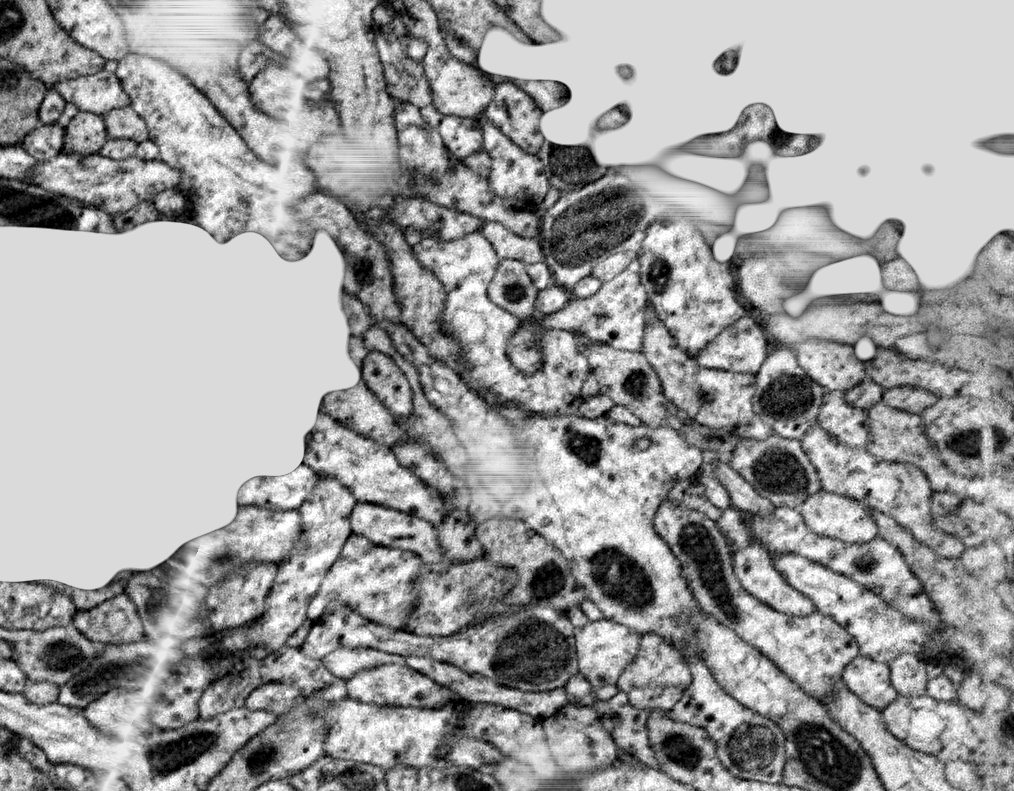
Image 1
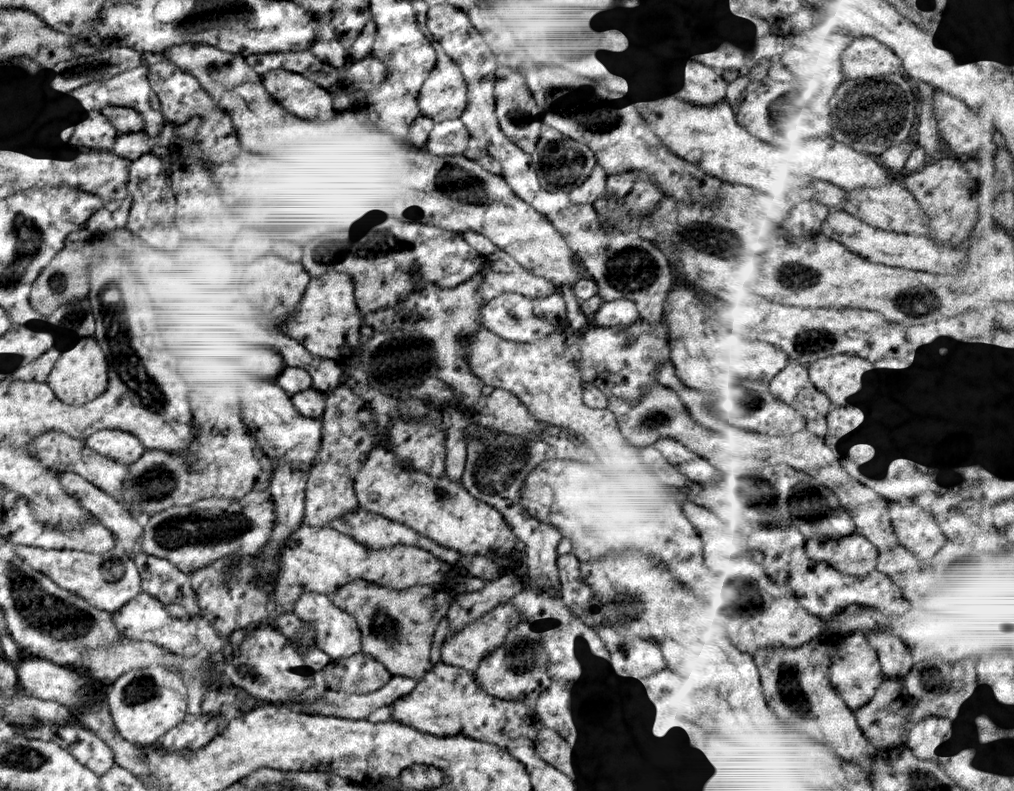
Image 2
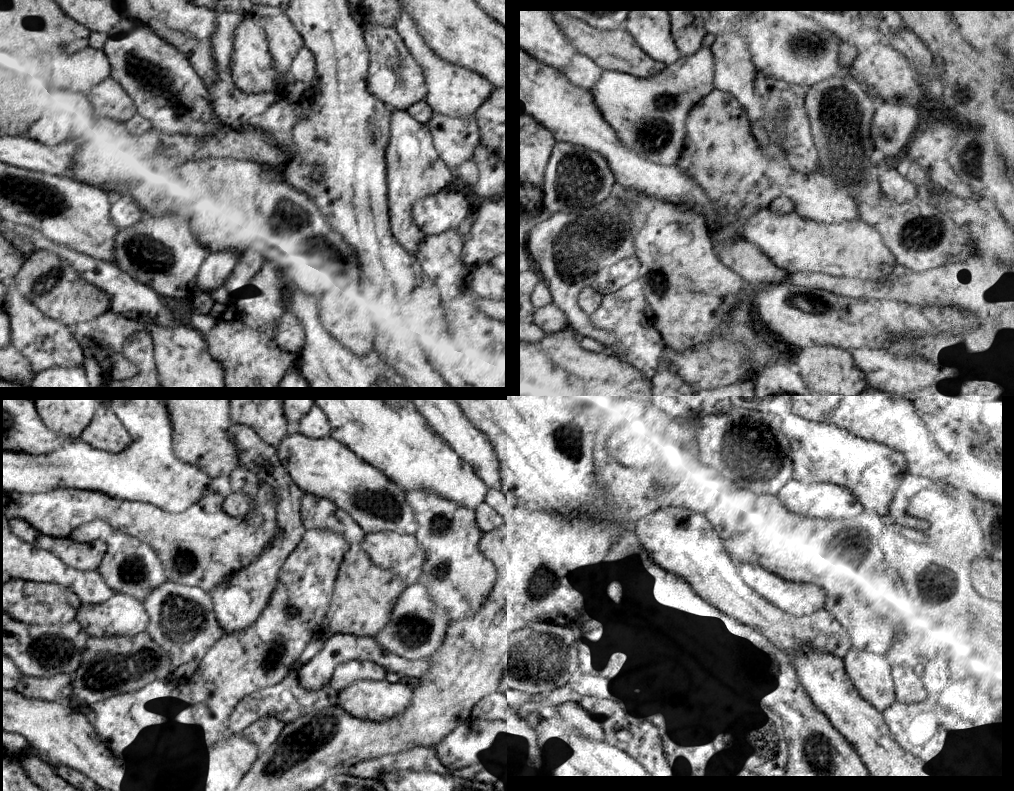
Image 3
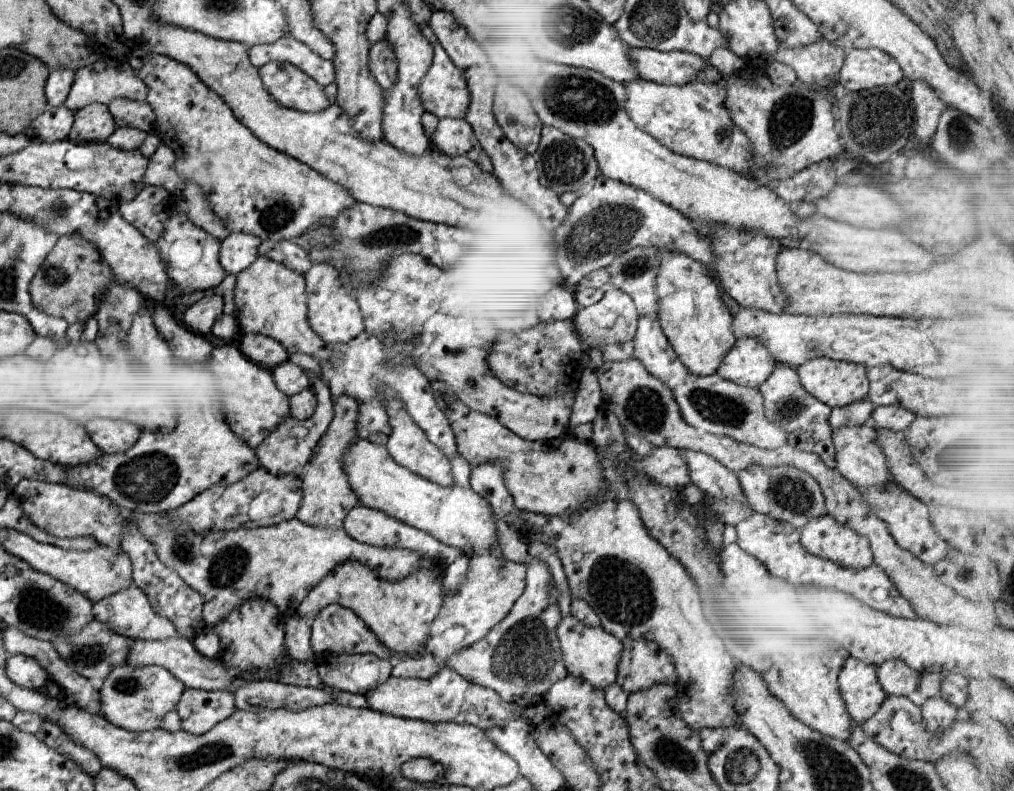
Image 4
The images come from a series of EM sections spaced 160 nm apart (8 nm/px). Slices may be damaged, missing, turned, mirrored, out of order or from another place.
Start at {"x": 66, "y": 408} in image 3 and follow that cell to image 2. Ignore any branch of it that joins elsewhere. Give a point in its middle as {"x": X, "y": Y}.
{"x": 79, "y": 375}

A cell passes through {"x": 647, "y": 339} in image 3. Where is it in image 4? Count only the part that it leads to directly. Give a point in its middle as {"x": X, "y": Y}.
{"x": 612, "y": 321}

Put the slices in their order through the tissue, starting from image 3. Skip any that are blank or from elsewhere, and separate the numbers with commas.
3, 1, 4, 2

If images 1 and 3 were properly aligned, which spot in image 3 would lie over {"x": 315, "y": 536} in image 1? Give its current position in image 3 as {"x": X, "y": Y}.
{"x": 323, "y": 555}

